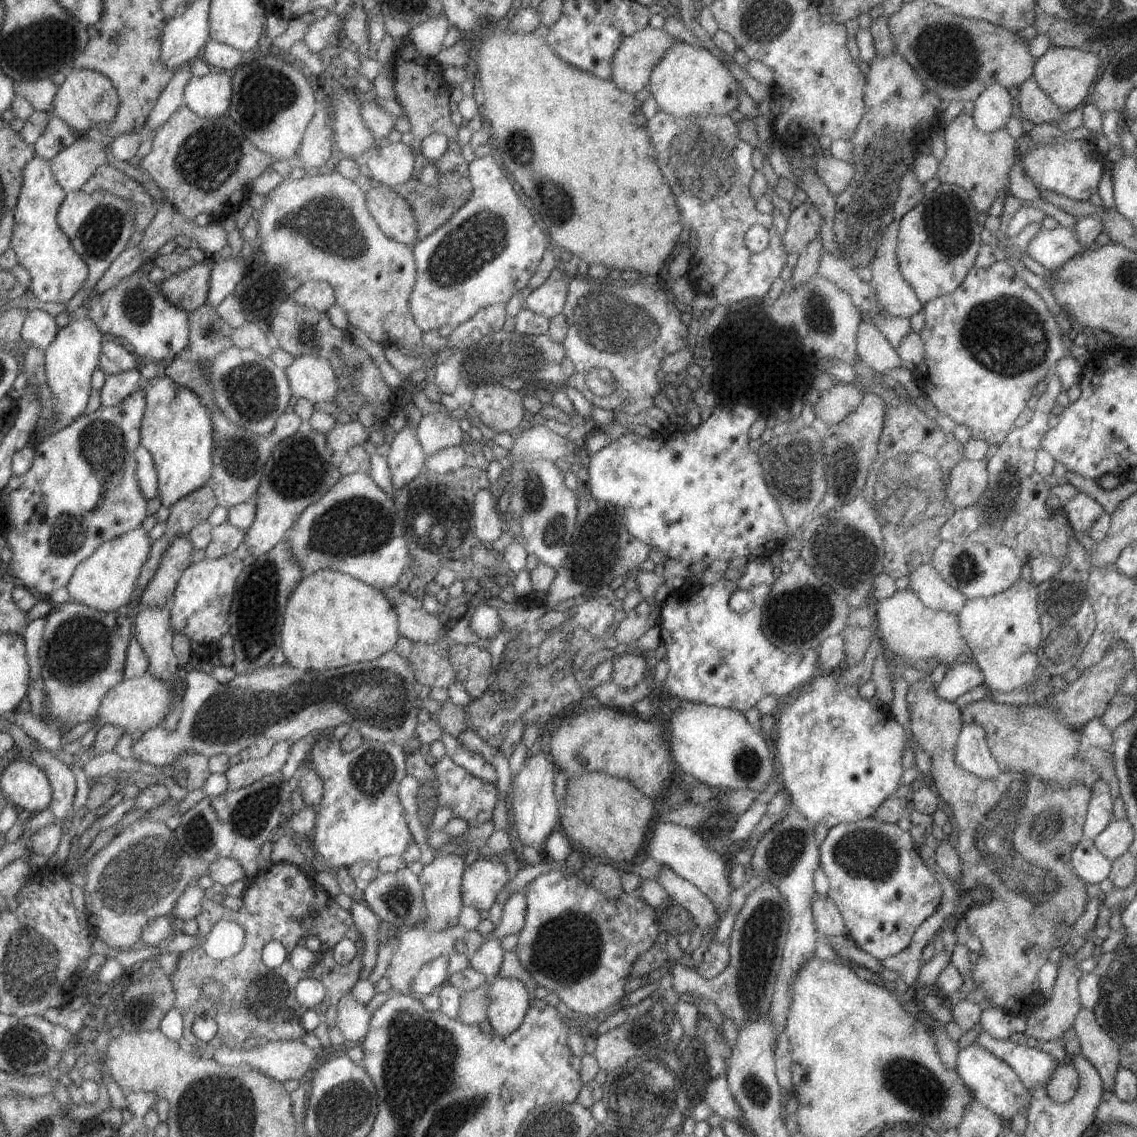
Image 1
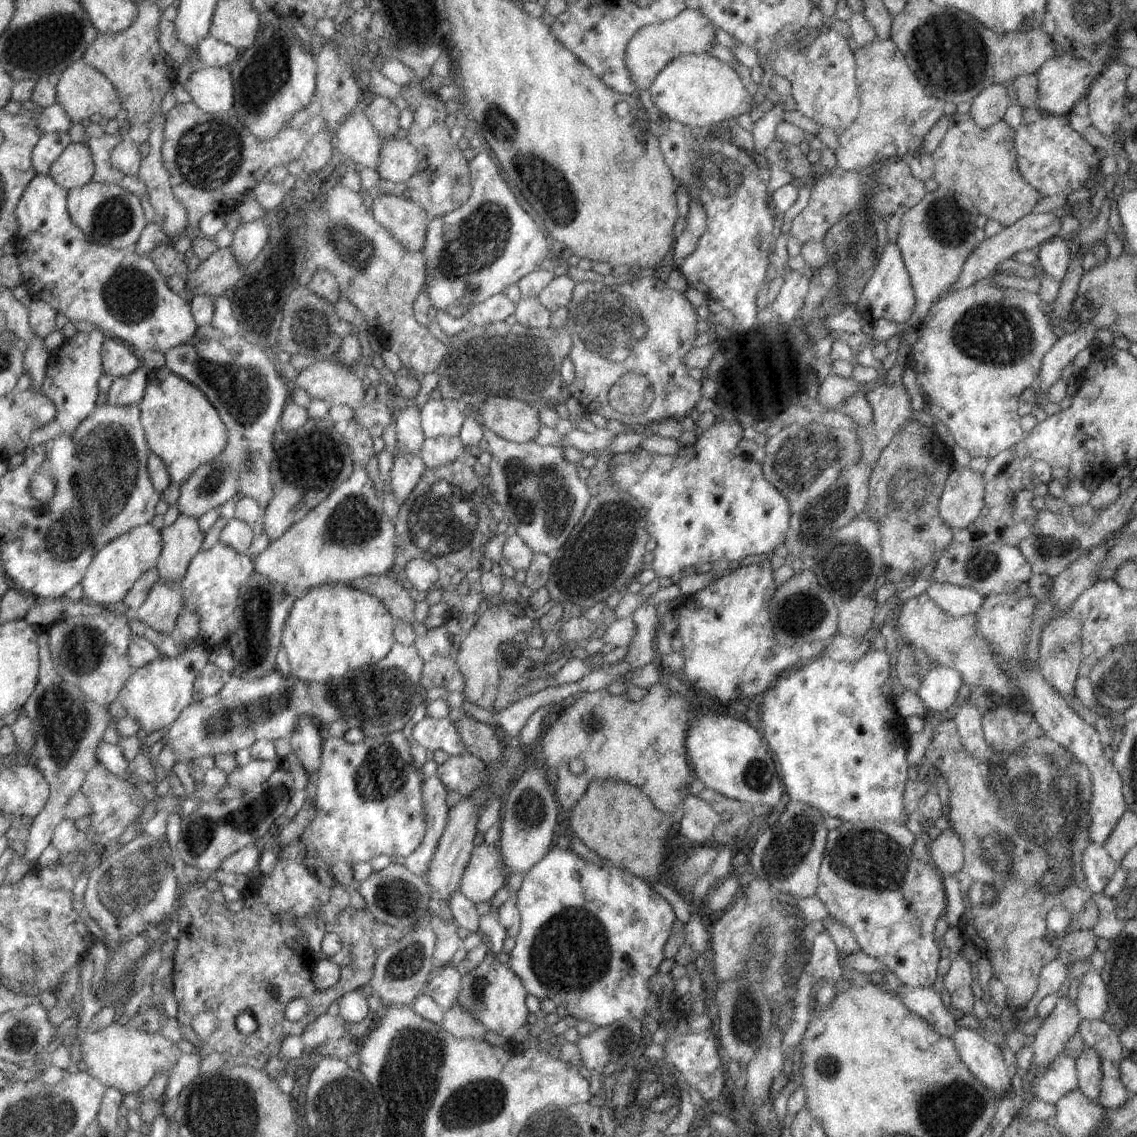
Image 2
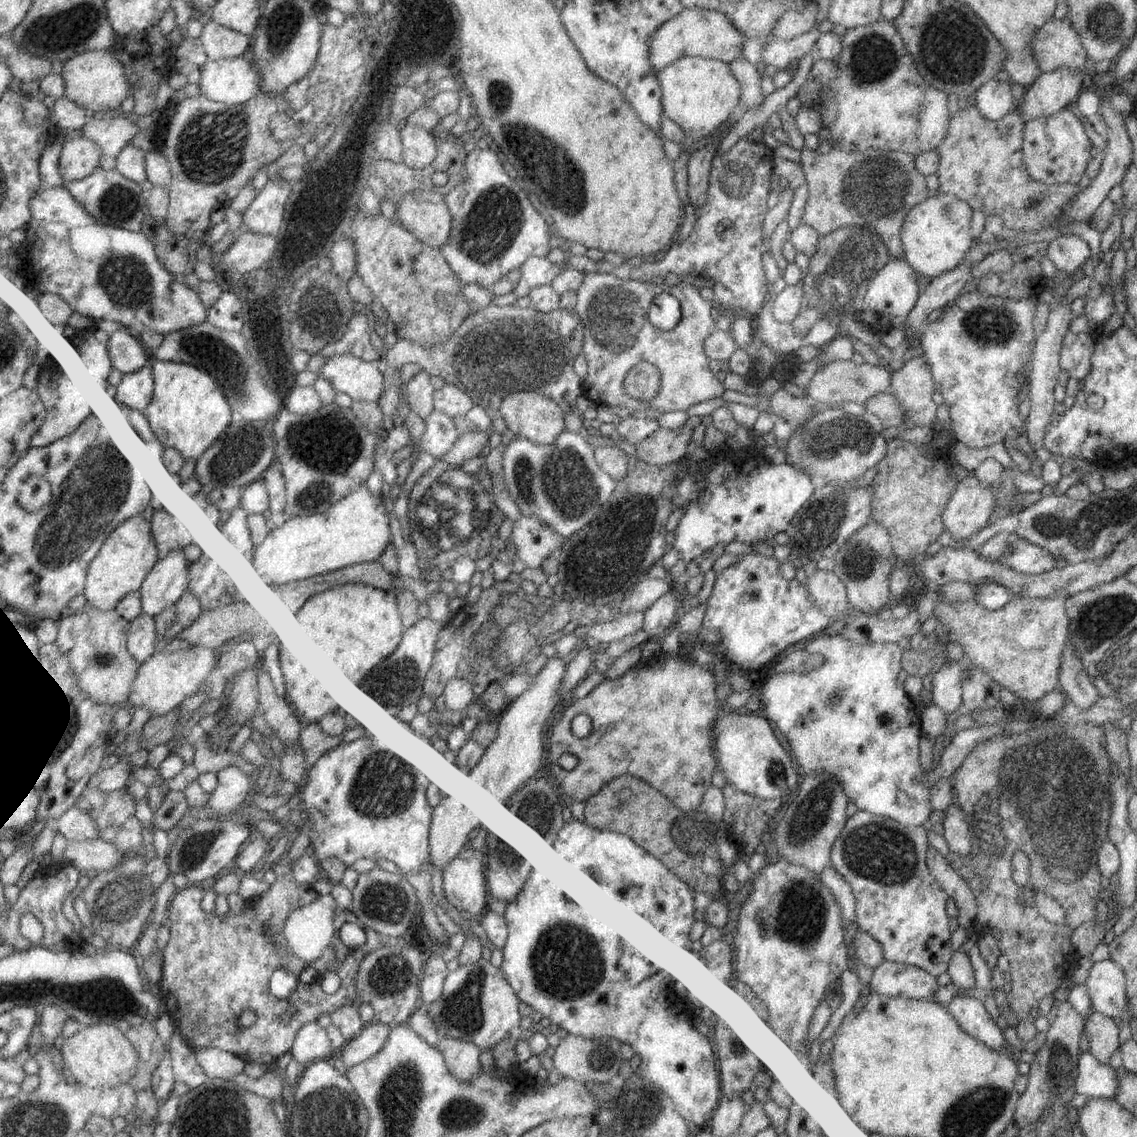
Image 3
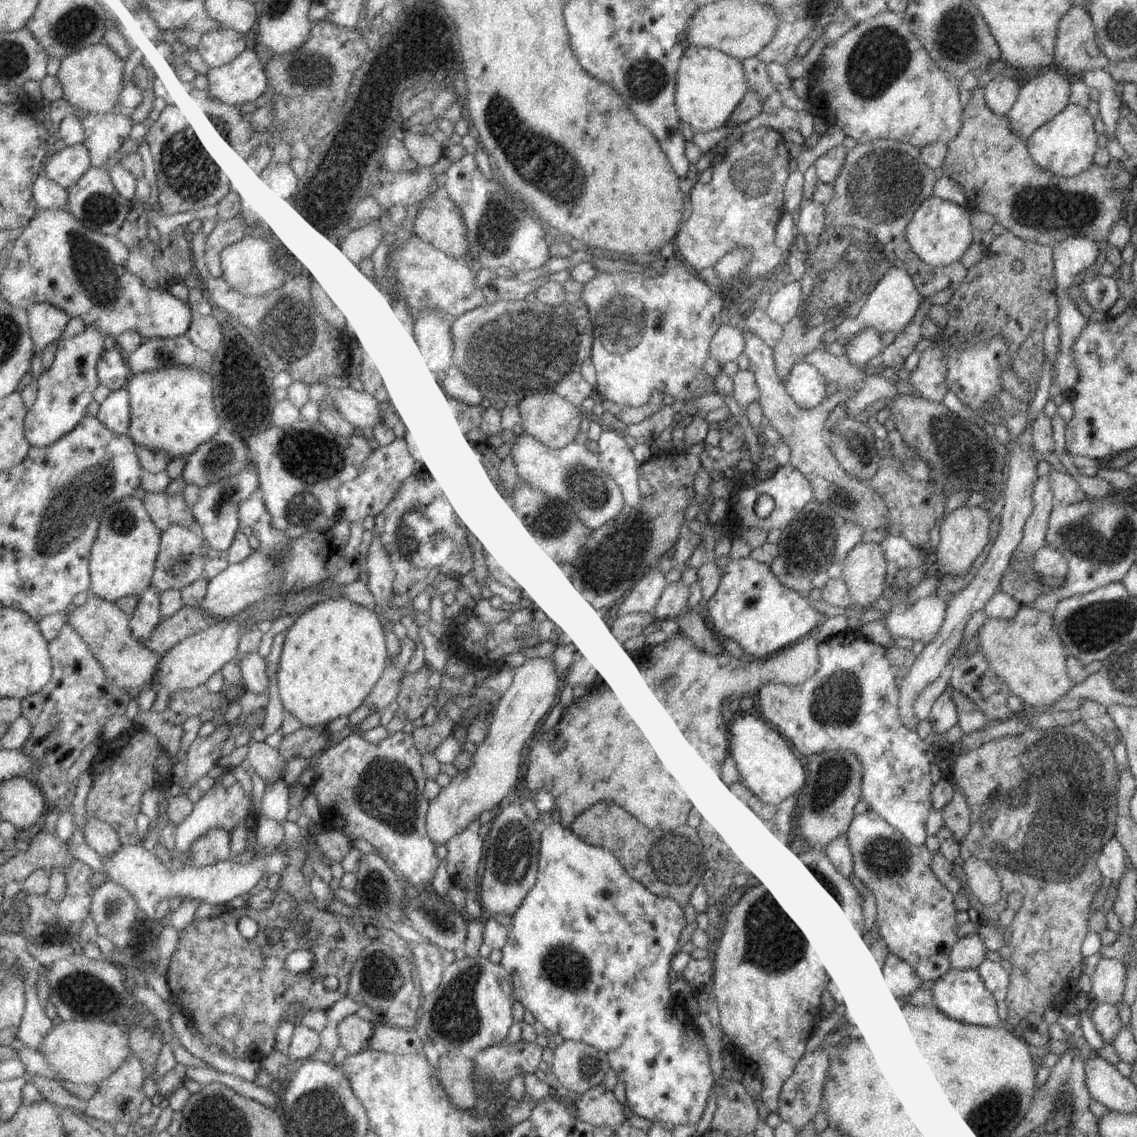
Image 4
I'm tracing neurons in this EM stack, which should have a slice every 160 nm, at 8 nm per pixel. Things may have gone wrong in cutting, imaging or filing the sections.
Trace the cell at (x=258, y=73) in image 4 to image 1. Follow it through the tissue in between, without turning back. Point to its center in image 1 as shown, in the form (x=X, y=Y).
(x=209, y=96)

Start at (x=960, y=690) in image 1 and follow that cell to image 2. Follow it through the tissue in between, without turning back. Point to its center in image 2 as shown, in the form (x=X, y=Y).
(x=939, y=690)

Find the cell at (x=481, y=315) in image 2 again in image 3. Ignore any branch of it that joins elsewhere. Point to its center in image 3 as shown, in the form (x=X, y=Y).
(x=536, y=270)

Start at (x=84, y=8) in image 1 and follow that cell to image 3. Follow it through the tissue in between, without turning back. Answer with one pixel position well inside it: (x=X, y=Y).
(x=131, y=10)

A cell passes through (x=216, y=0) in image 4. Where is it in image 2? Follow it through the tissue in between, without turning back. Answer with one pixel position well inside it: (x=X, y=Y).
(x=237, y=22)

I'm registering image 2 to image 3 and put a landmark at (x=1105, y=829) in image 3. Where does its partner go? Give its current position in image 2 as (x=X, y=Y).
(x=1095, y=840)

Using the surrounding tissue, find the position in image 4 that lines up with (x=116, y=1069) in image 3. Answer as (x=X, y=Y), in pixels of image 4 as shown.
(x=114, y=1069)

